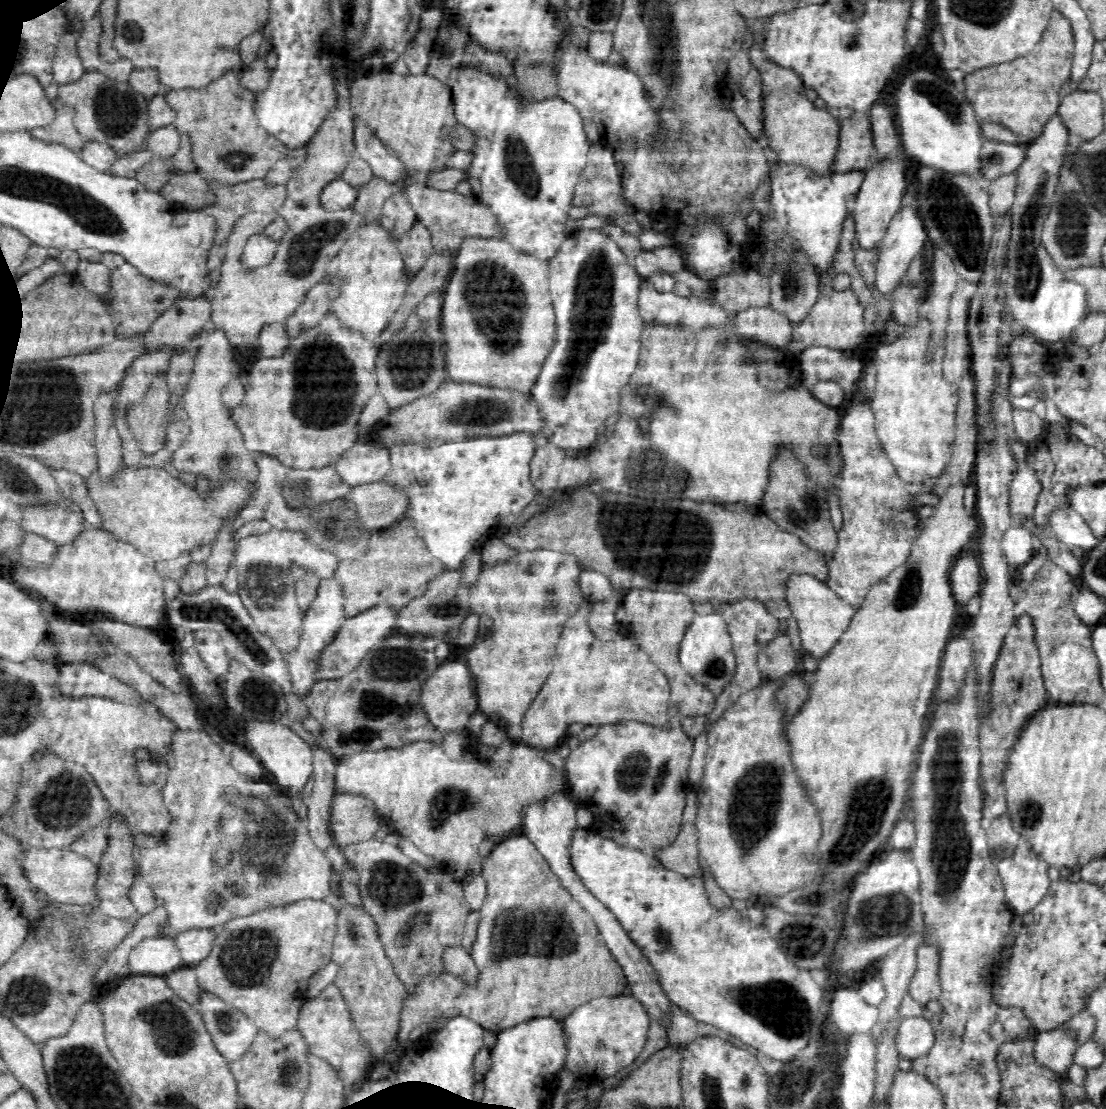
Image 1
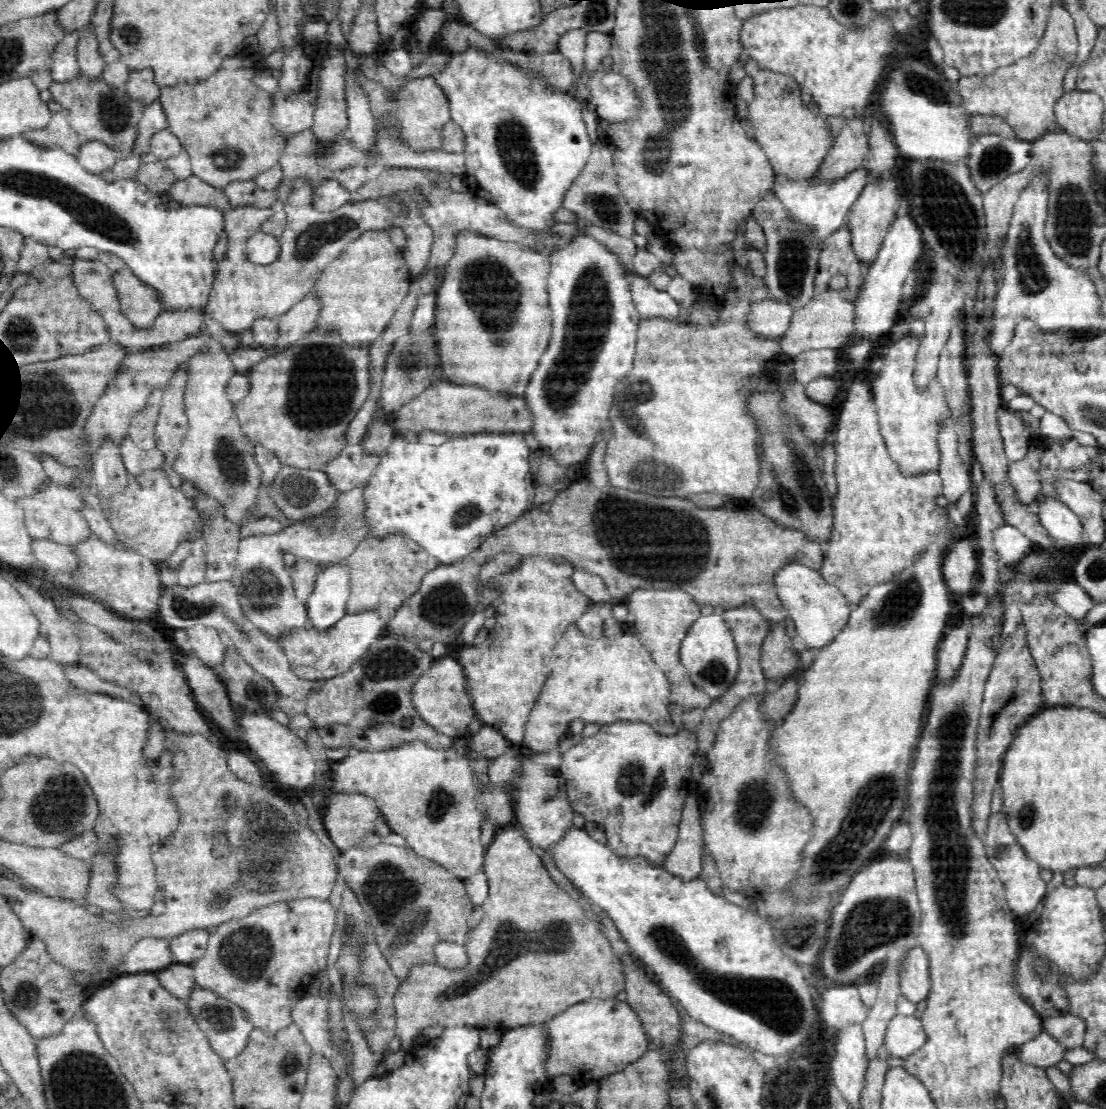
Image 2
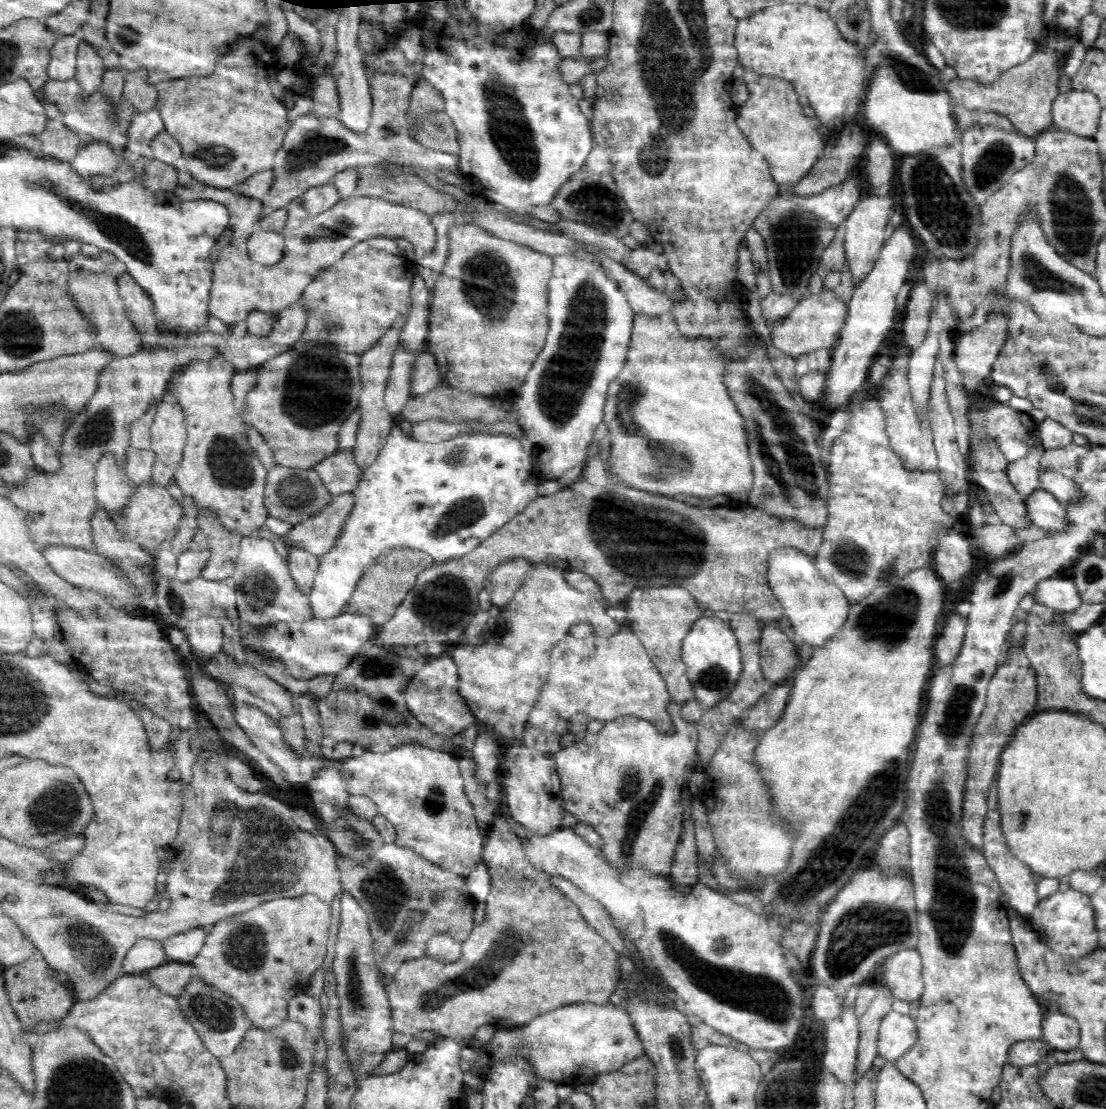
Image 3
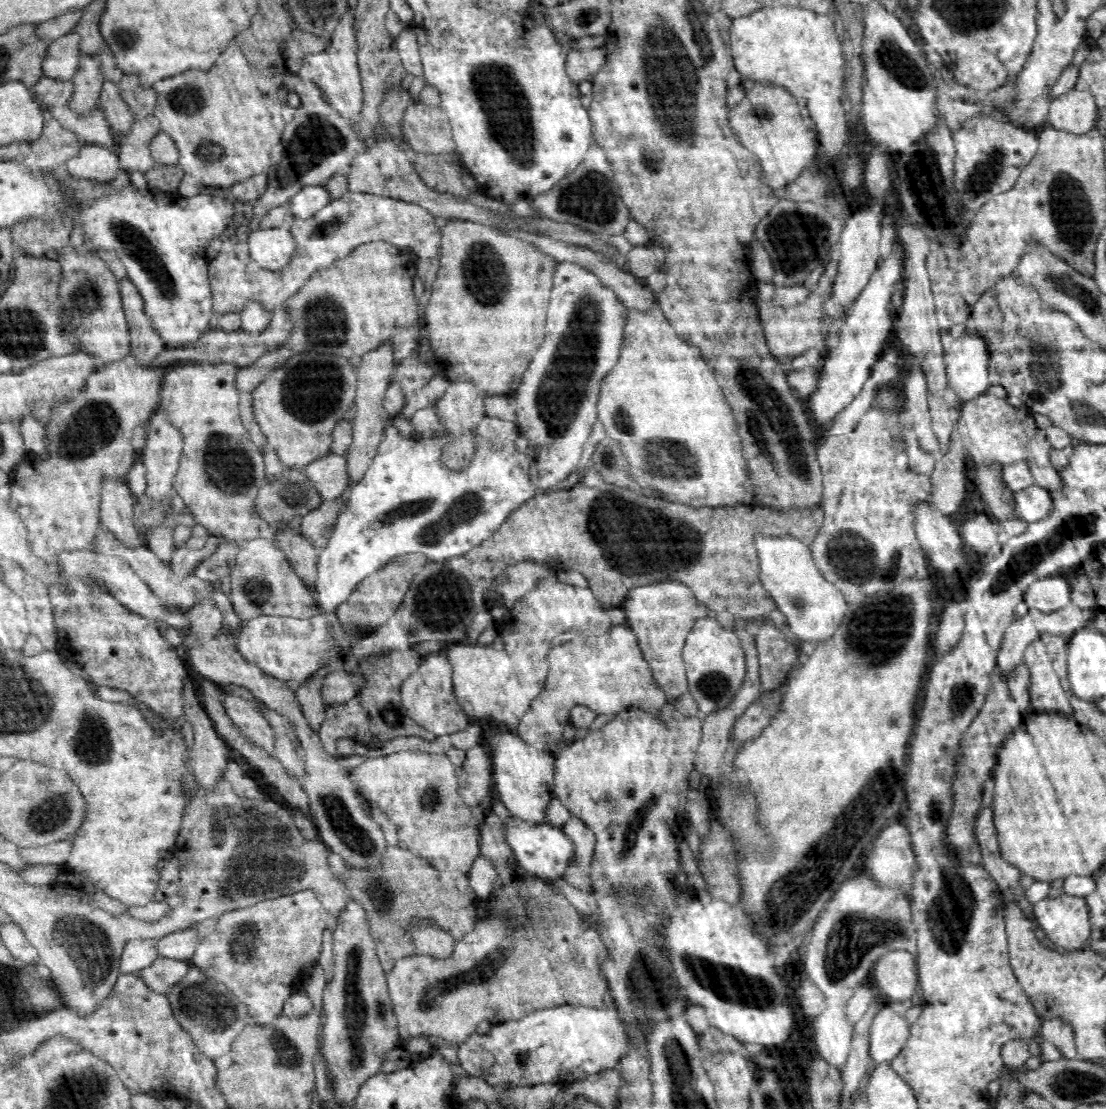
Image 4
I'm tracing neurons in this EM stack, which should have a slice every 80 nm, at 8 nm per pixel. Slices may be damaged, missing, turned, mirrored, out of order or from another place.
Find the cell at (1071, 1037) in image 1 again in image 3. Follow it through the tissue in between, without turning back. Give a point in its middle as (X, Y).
(1028, 1054)

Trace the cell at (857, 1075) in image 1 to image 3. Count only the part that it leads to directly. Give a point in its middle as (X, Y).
(842, 1036)

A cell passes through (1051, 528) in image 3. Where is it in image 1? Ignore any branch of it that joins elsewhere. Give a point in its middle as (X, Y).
(1070, 528)

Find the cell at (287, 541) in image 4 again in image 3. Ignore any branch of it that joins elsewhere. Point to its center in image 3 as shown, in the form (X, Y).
(303, 566)

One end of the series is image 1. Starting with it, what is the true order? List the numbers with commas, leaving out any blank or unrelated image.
1, 2, 3, 4

